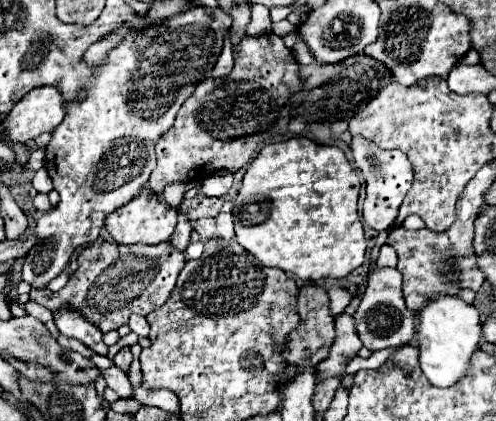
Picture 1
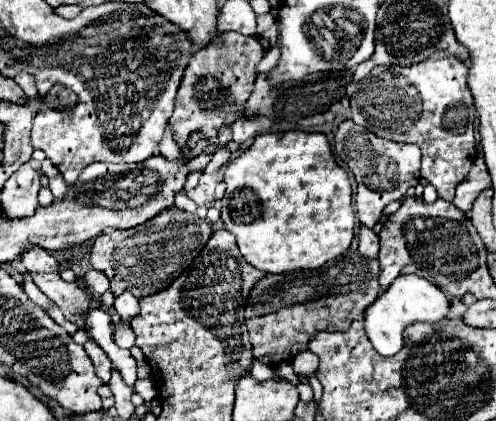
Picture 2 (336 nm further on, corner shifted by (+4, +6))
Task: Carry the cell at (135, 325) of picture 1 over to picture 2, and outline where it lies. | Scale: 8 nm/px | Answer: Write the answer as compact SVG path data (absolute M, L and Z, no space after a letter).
M125 291L115 299L115 311L123 323L129 323L139 313L139 301L129 291Z

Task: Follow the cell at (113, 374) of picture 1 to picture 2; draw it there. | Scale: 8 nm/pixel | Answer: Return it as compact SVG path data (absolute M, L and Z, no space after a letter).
M87 341L85 345L85 351L87 351L87 355L91 357L91 361L93 361L93 365L95 365L95 373L97 373L97 377L103 381L103 383L109 383L109 377L111 377L111 373L113 373L113 367L111 367L111 361L109 361L109 357L103 353L103 349L95 343L95 341Z

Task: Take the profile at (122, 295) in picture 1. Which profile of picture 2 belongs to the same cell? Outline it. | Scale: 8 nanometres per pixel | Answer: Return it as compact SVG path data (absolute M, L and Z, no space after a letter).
M173 207L137 229L101 233L95 239L89 261L93 269L101 271L109 279L109 289L115 297L131 291L137 299L141 299L167 289L193 263L211 233L213 227L205 219Z

